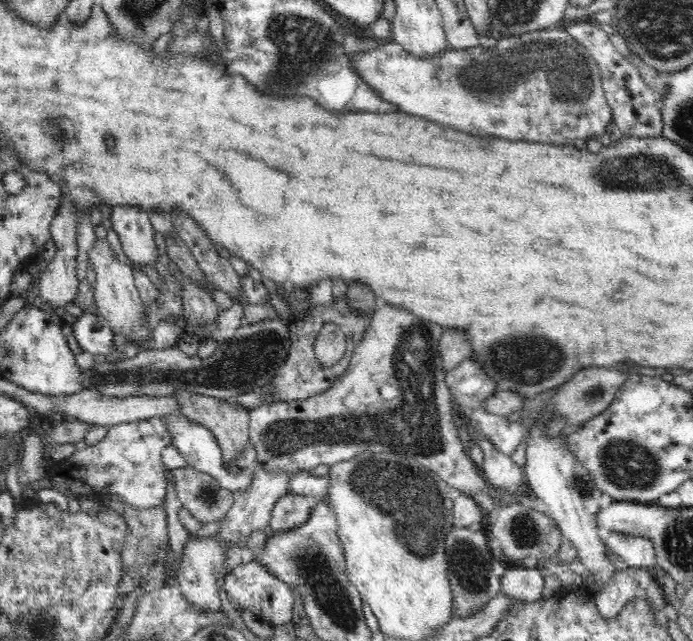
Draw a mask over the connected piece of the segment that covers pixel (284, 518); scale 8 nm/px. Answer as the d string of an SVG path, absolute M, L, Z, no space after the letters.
M288 493L276 502L270 526L275 532L298 528L304 522L308 522L308 516L312 512L304 496Z

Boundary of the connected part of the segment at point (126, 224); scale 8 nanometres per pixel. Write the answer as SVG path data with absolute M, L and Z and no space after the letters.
M116 206L111 228L119 236L123 252L130 260L133 270L144 270L144 266L154 266L158 256L158 246L154 241L156 231L144 210L130 206Z

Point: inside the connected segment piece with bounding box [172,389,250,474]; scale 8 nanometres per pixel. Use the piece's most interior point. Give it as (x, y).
(230, 423)

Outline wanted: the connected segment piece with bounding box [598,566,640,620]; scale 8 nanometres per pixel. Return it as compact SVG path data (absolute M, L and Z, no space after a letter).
M632 566L626 568L624 572L626 572L624 574L626 580L622 584L620 584L620 576L618 576L618 571L616 571L612 582L603 587L598 597L600 614L608 620L616 618L623 609L623 606L635 598L634 594L638 590L640 568Z

